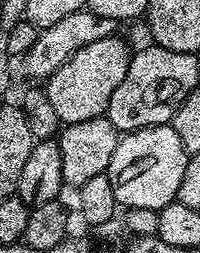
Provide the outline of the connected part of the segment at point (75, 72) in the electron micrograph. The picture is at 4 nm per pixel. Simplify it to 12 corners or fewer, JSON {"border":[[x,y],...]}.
{"border":[[100,40],[44,81],[62,125],[105,115],[131,48]]}

